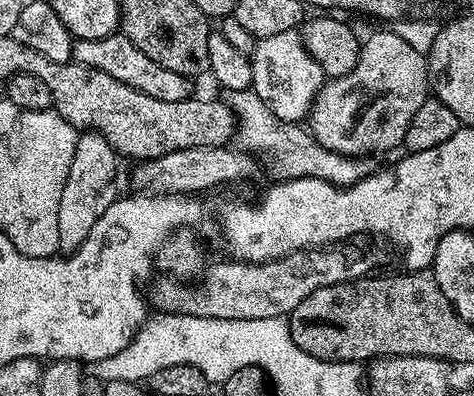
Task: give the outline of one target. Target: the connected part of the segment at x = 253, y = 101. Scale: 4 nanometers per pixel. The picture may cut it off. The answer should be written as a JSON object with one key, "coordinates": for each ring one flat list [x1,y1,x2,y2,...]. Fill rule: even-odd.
{"coordinates":[[250,88,229,93,228,103,230,109,234,112,236,121,237,147,241,148,243,152,253,154,255,157,261,158,263,156,266,159,267,166,270,167,271,174,279,181,295,180,296,178,320,178,324,182,345,186,355,184,357,180,362,180,366,176,374,175,380,167,377,155,370,154,365,158,353,158,341,156,338,152,332,152,324,146,320,146,301,123,289,124,280,118,276,118,276,114,272,114,272,110,268,110,266,103]]}

